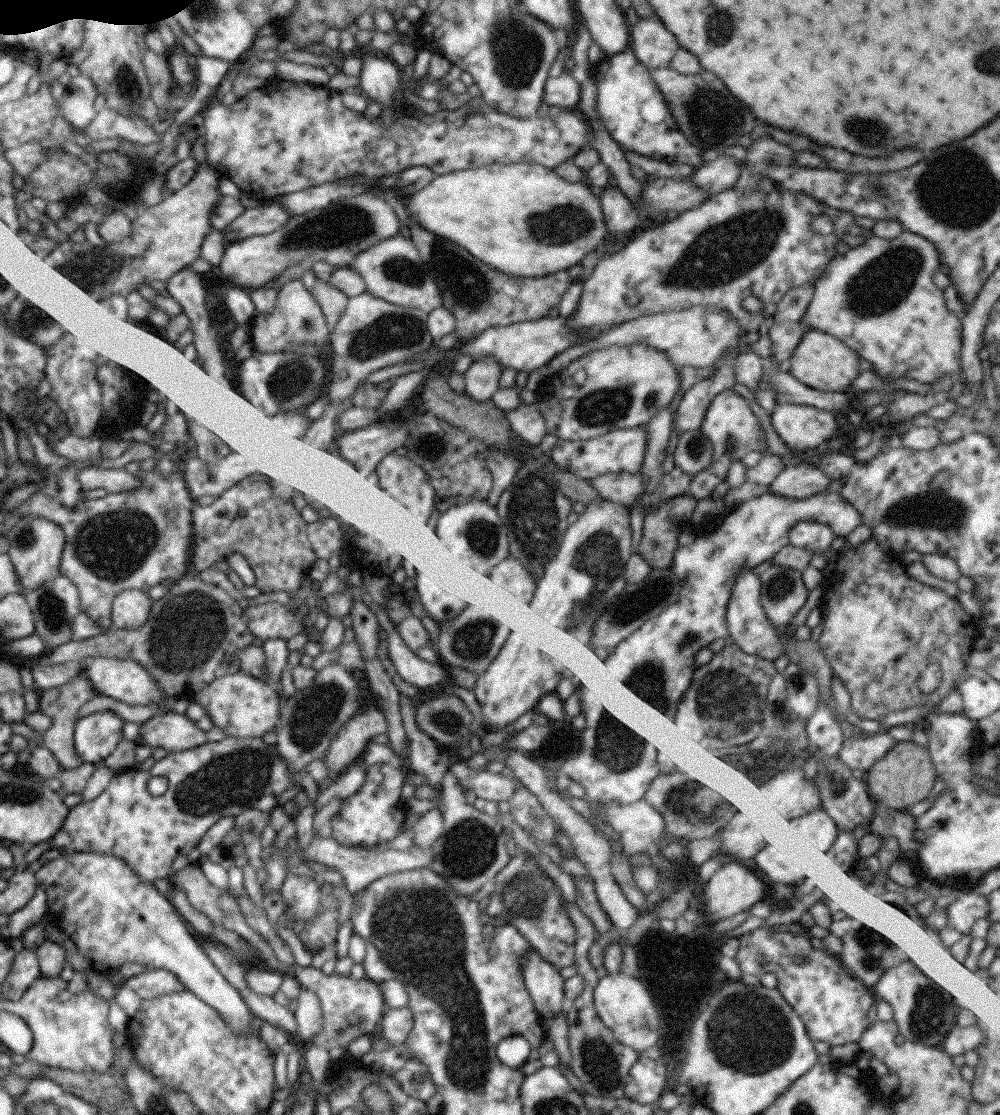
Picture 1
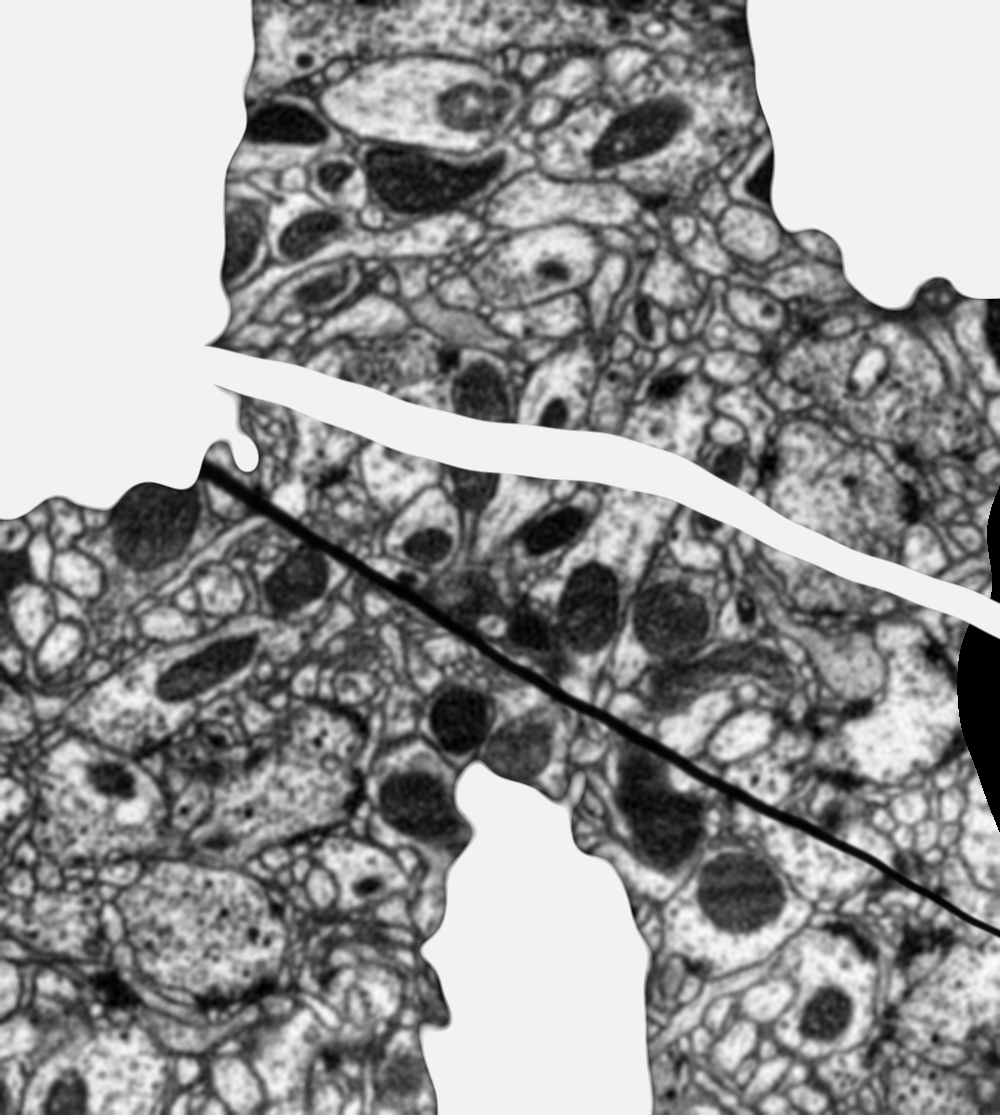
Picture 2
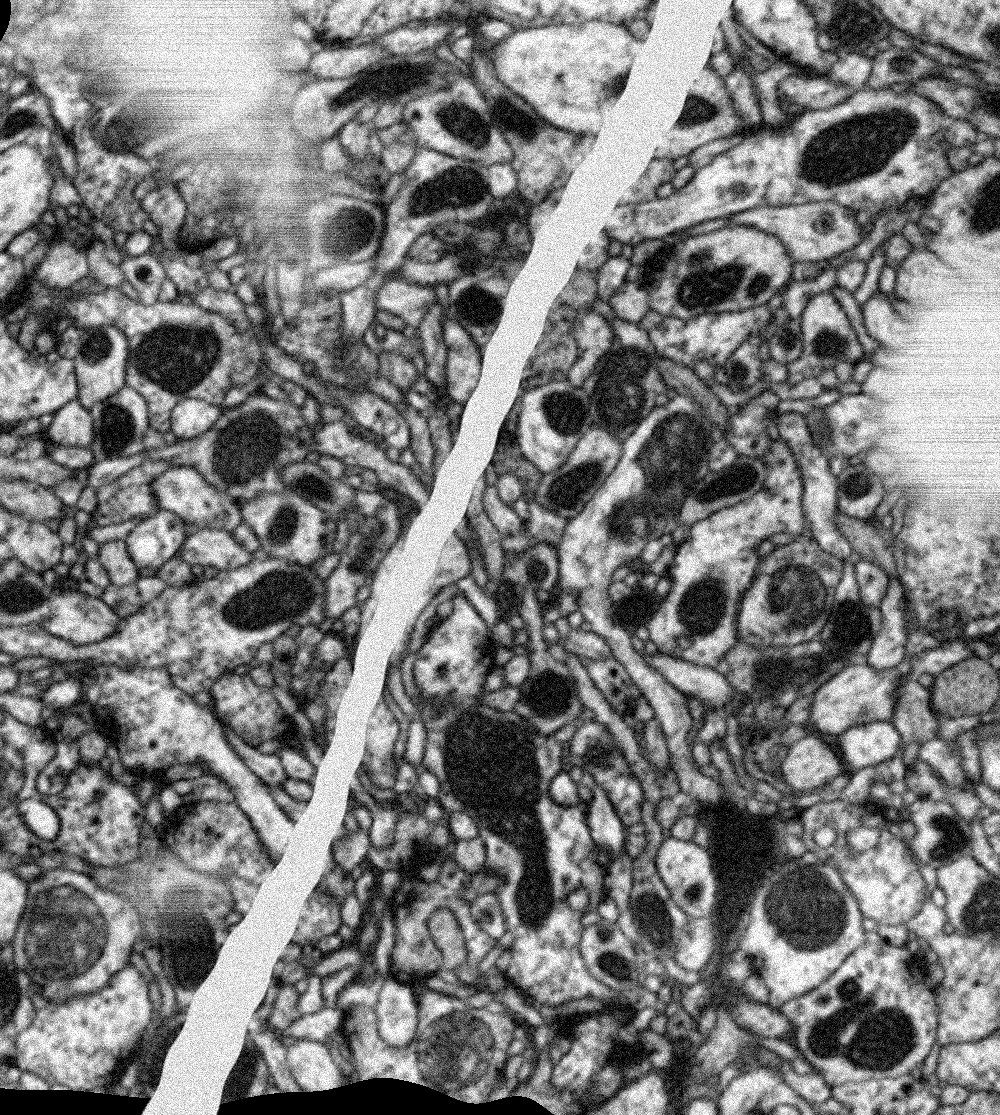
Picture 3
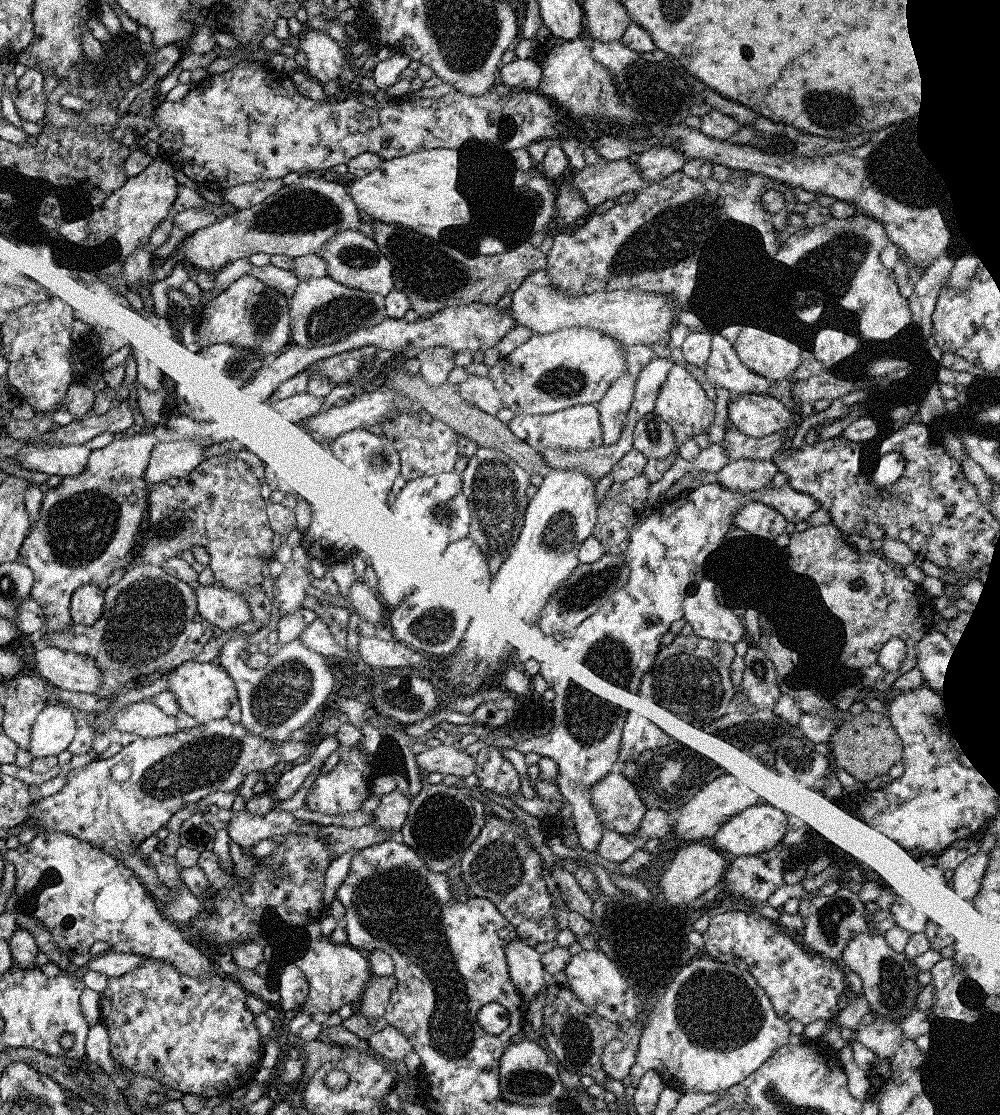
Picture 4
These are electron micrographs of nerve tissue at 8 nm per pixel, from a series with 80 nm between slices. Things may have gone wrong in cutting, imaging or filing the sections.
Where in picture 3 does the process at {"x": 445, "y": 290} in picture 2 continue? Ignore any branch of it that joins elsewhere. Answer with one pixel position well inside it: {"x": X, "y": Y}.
{"x": 632, "y": 303}

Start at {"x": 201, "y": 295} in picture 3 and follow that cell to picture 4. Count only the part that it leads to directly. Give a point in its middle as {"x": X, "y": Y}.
{"x": 71, "y": 461}

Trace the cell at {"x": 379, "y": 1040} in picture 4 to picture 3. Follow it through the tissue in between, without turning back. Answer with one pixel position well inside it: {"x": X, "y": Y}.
{"x": 487, "y": 912}

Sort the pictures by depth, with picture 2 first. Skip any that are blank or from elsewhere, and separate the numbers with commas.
2, 4, 1, 3

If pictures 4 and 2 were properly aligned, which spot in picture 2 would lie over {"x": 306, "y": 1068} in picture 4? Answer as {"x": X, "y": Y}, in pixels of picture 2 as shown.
{"x": 329, "y": 967}

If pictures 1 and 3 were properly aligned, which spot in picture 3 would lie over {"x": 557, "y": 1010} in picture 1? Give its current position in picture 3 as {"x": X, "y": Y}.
{"x": 622, "y": 867}

